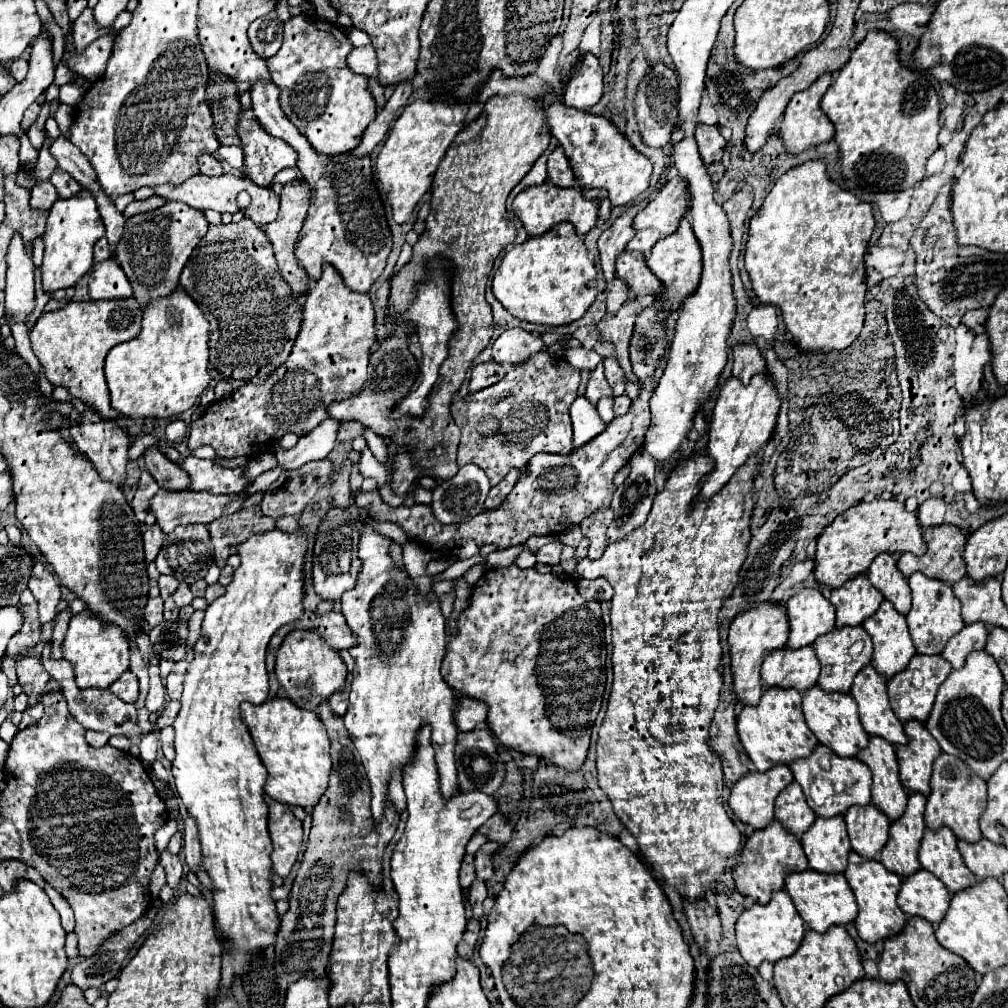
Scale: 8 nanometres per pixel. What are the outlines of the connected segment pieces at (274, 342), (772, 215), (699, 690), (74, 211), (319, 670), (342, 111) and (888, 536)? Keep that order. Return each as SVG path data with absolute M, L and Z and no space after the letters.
M242 218L238 224L232 222L208 226L206 236L198 242L196 250L182 270L180 286L198 304L198 308L210 322L210 364L228 380L260 382L284 364L288 352L292 352L296 334L300 332L302 306L292 290L288 290L284 278L280 278L272 244L254 222Z
M810 160L782 174L766 196L762 208L752 216L746 242L746 270L752 288L762 304L772 304L782 310L786 330L802 350L844 350L858 338L866 316L864 296L868 290L864 254L874 226L872 204L832 182L826 174L824 160Z
M690 454L690 456L682 458L678 462L678 466L670 472L664 490L656 494L652 510L650 510L644 526L640 526L640 528L632 530L632 534L608 544L608 548L601 558L597 560L584 558L576 566L578 576L589 580L600 576L600 578L606 578L614 588L614 600L612 600L612 608L610 608L610 612L612 612L612 646L614 646L614 650L612 650L614 682L612 682L606 718L600 726L600 732L598 732L600 738L596 744L598 784L612 800L616 816L622 820L626 830L638 840L642 858L646 860L650 870L654 874L662 874L664 880L670 886L674 886L690 902L704 898L706 888L714 886L722 878L726 858L734 856L740 850L740 840L742 840L740 830L734 826L734 822L730 820L730 816L722 804L722 790L724 790L722 764L720 764L720 758L710 748L710 722L714 718L714 710L718 706L718 696L720 696L720 688L722 688L722 676L718 672L718 664L722 660L722 646L720 646L720 638L718 638L718 612L720 612L720 606L724 604L724 600L732 596L732 590L736 588L736 582L738 582L738 572L744 564L744 558L748 556L748 542L752 538L750 518L752 518L752 510L754 510L754 478L758 476L758 454L754 454L748 460L748 464L740 466L740 470L732 476L732 482L728 482L728 486L724 486L724 490L720 490L720 494L716 494L716 498L712 498L712 502L704 502L704 506L700 506L700 510L696 510L696 514L688 514L688 502L692 502L692 498L696 498L696 482L700 482L700 478L704 478L704 474L708 474L708 470L712 470L712 462L708 462L708 458L704 458L702 454Z
M82 190L76 198L56 200L46 220L44 232L44 262L42 262L42 288L44 292L56 292L76 286L76 282L92 268L92 248L100 236L104 236L104 224L100 222L98 206L92 192Z
M316 628L292 630L284 638L276 656L276 678L288 698L292 698L290 692L300 692L292 698L300 708L316 710L322 702L326 702L334 692L344 686L346 674L346 664L342 662L340 654L320 638Z
M294 16L284 24L284 44L276 56L268 58L272 82L280 88L280 106L316 152L336 156L354 150L372 118L376 102L368 88L368 78L350 72L346 56L352 42L346 32L320 18Z
M876 498L872 502L860 502L840 514L824 532L818 536L816 542L816 556L814 556L814 578L820 584L840 588L852 576L860 576L868 570L874 558L882 552L888 554L904 554L912 552L922 556L926 552L926 544L922 540L922 530L916 518L916 512L908 512L902 502Z

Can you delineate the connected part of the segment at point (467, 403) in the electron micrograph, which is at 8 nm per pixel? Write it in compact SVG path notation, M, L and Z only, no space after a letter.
M540 350L540 354L532 356L528 362L510 366L508 374L498 384L452 402L452 418L462 430L458 466L480 466L488 474L490 484L496 486L510 468L522 472L528 460L538 452L570 454L574 446L568 410L576 400L578 384L580 370L568 366L564 358L552 358L546 350Z

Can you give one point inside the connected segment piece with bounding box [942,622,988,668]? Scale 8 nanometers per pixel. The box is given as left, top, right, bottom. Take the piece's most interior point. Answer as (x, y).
(972, 637)

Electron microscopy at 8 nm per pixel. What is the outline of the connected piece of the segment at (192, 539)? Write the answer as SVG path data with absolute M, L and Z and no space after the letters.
M204 524L178 526L164 538L164 546L156 558L160 574L170 574L182 582L202 580L214 562L210 532Z

